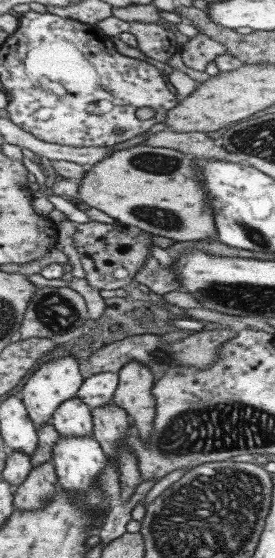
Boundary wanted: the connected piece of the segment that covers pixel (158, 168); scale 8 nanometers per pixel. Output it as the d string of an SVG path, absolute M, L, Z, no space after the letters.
M140 144L128 147L127 149L112 151L108 156L102 158L102 160L95 162L93 165L86 166L83 177L78 181L78 200L83 204L96 208L96 210L100 210L100 212L104 212L104 214L107 214L121 225L135 226L144 232L149 232L156 236L164 236L164 238L171 238L175 242L185 240L204 240L205 238L212 236L212 234L216 234L213 221L213 208L210 208L208 202L206 202L207 194L205 194L201 182L198 182L198 179L194 178L194 174L192 174L192 168L197 168L197 166L192 164L188 158L190 158L190 156L185 155L176 149L152 147Z

